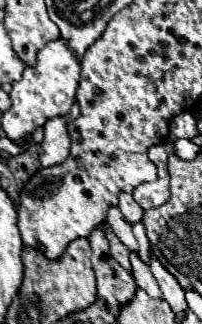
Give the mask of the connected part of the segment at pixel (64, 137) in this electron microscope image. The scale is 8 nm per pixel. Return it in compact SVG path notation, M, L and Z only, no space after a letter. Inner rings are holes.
M57 116L45 122L43 126L43 142L41 142L41 166L53 166L53 164L61 164L61 160L67 160L69 156L69 146L71 146L71 138L69 138L69 122L65 116Z

